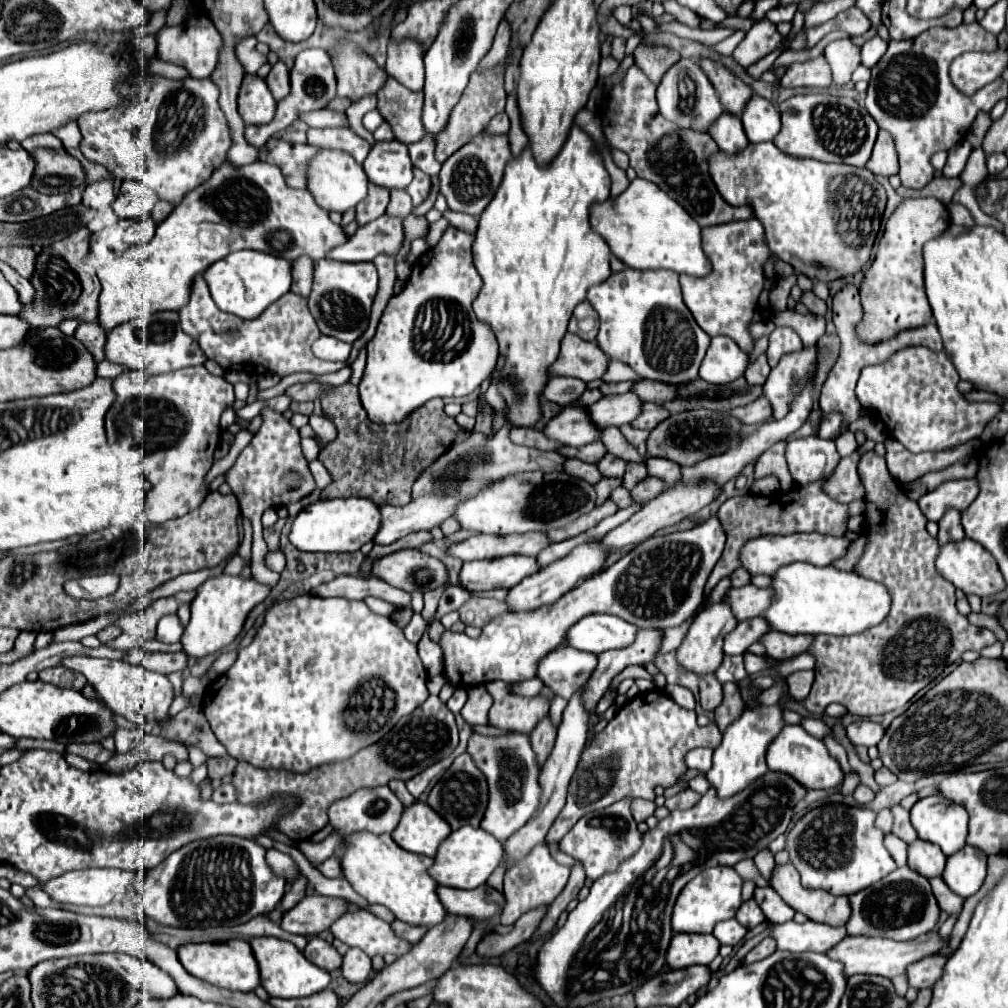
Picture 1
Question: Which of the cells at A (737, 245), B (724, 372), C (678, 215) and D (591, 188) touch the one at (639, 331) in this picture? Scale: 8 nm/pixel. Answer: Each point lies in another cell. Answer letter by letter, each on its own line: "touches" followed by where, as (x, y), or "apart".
A: touches (689, 308)
B: touches (704, 356)
C: touches (653, 270)
D: touches (596, 284)

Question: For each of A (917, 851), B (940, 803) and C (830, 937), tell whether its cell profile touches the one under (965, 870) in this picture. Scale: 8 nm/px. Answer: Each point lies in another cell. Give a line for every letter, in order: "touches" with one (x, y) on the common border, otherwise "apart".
A: touches (944, 866)
B: touches (957, 851)
C: apart

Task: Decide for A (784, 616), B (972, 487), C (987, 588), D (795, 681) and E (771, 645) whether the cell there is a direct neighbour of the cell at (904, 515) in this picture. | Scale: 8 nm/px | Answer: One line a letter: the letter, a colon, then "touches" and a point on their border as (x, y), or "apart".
A: touches (870, 626)
B: touches (921, 512)
C: touches (940, 572)
D: touches (811, 686)
E: touches (810, 644)

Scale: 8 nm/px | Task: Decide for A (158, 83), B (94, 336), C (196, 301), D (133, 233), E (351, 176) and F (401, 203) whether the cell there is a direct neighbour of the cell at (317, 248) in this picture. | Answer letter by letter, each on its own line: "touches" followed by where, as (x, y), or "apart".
A: touches (202, 182)
B: touches (101, 327)
C: touches (190, 291)
D: touches (153, 235)
E: touches (315, 200)
F: apart

